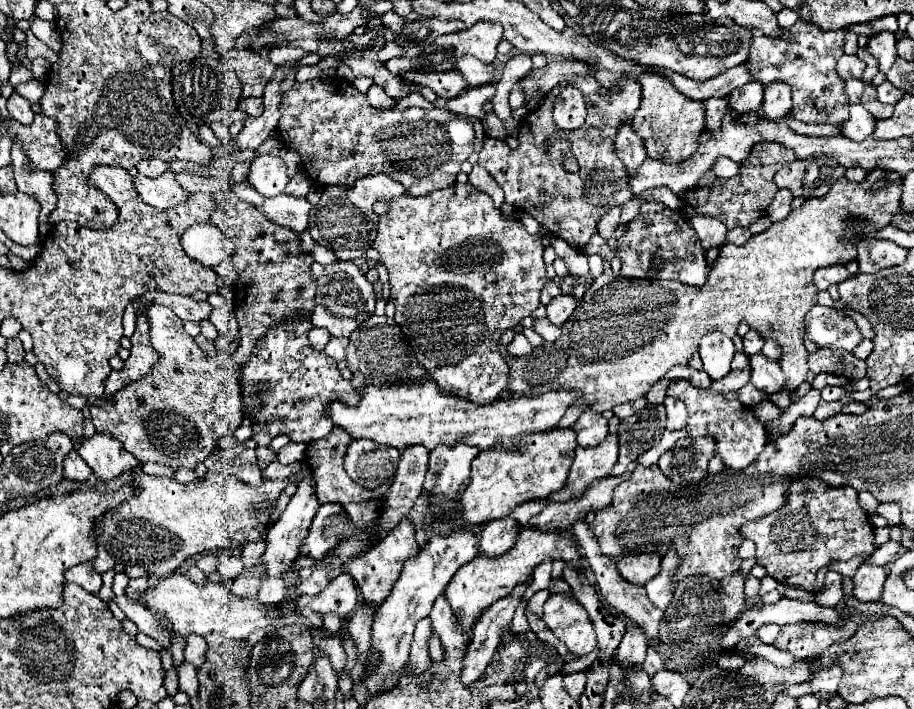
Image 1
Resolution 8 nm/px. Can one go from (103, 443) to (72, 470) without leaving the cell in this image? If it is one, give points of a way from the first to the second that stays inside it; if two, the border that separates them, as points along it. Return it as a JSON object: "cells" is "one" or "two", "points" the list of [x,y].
{"cells":"two","points":[[77,450],[78,454],[86,461],[86,464],[90,466],[91,471],[93,472],[94,480]]}

